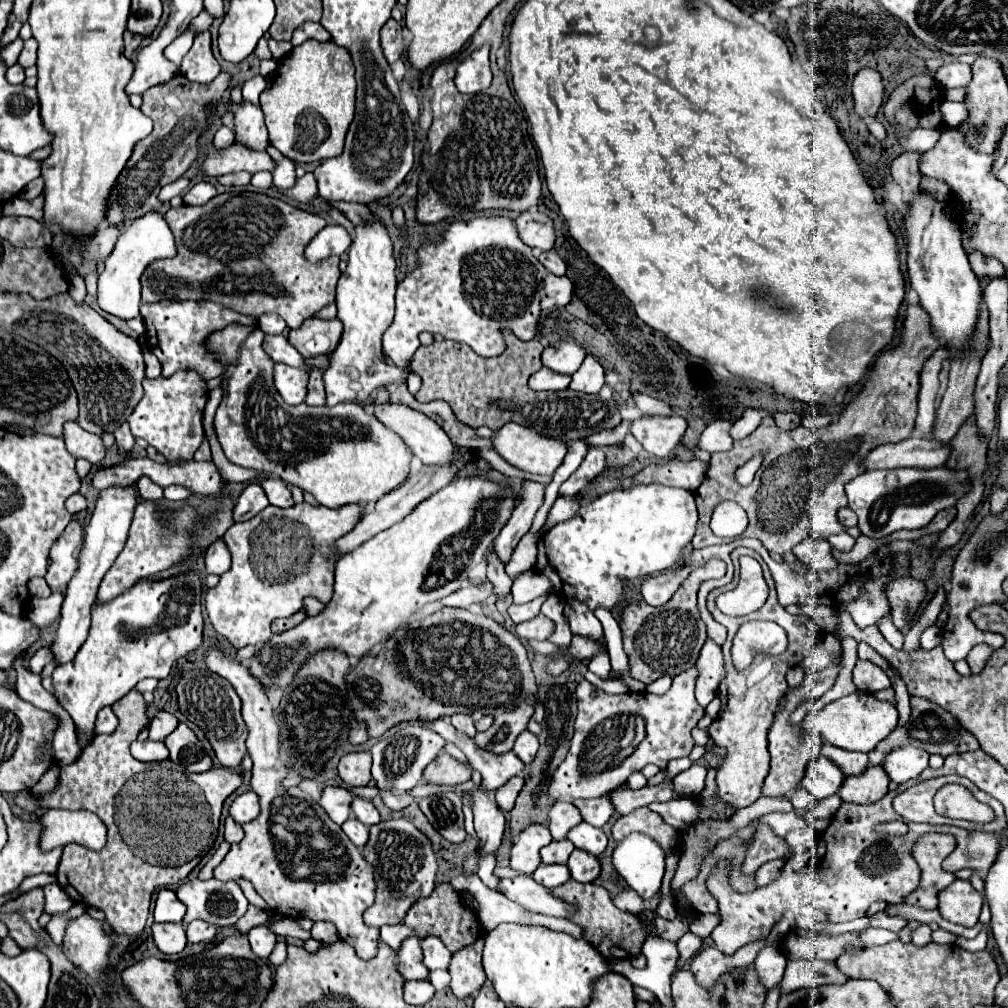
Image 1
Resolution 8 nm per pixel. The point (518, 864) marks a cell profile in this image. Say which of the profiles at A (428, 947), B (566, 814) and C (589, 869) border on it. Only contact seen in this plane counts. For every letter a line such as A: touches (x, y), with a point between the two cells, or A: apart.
A: apart
B: touches (550, 832)
C: apart

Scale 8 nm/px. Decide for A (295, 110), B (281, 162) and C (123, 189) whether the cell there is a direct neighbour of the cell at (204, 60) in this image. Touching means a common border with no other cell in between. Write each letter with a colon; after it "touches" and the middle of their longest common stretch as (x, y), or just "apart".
A: apart
B: apart
C: touches (197, 81)

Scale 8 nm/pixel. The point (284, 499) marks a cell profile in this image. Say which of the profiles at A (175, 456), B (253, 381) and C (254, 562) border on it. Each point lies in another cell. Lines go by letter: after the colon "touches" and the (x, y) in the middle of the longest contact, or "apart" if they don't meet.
A: apart
B: touches (278, 477)
C: touches (282, 507)

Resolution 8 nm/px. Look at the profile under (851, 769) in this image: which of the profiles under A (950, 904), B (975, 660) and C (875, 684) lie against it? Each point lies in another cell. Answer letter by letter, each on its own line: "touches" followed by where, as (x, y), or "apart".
A: apart
B: apart
C: apart

